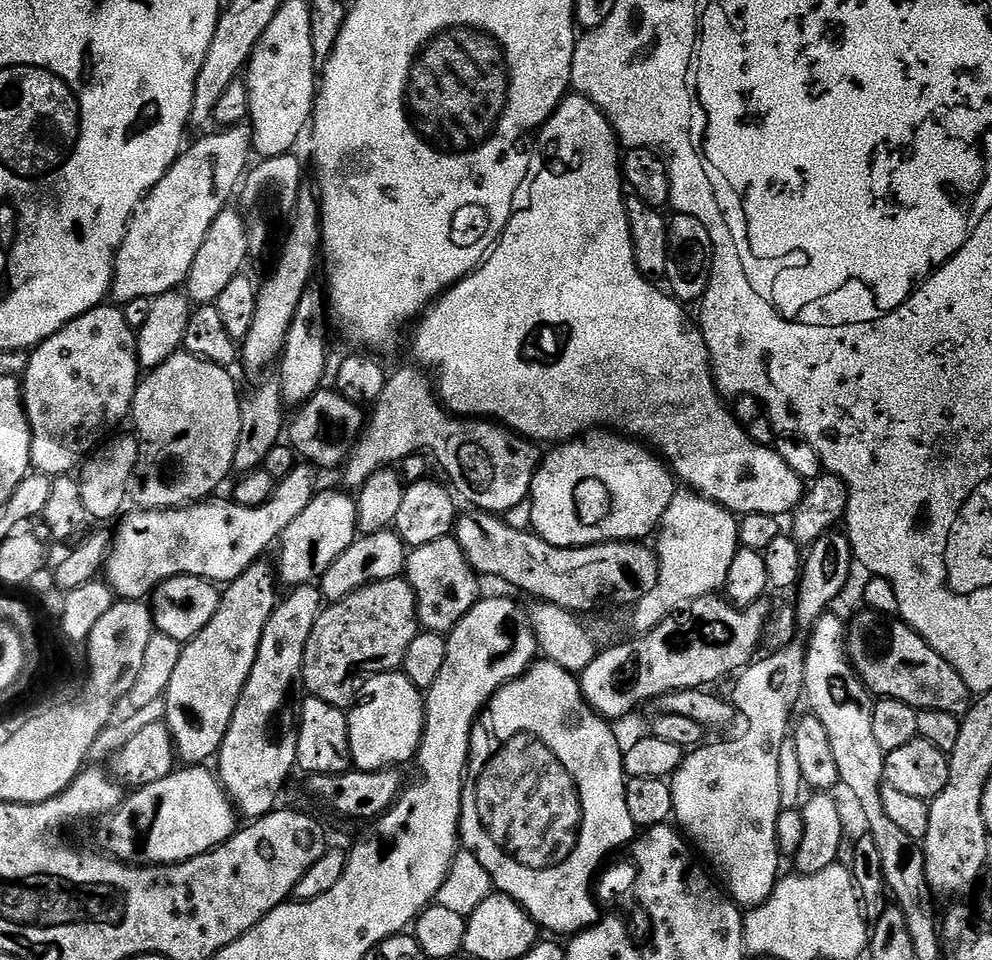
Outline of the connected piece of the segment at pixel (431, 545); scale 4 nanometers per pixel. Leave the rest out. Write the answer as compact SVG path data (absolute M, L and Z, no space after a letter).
M455 535L426 542L426 546L411 549L406 556L406 579L416 595L416 616L421 629L447 634L453 626L481 599L481 577L470 566Z

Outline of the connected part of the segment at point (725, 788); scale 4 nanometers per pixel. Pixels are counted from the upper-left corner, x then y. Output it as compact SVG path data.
M789 642L783 648L775 649L771 654L764 654L768 656L761 655L735 677L736 689L730 693L730 699L742 720L748 723L748 729L737 740L728 740L725 744L705 743L697 747L690 758L680 763L678 771L670 777L674 798L672 811L679 831L691 841L695 851L701 857L704 855L712 863L711 871L715 873L718 880L720 875L719 883L723 891L744 910L751 910L766 902L766 898L776 888L777 879L781 875L782 857L776 842L778 814L782 810L780 751L783 748L785 751L789 743L790 725L794 720L792 711L795 710L799 700L801 703L804 696L806 648L803 643L796 643Z

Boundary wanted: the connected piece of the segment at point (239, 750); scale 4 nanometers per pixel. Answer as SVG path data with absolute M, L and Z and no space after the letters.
M299 584L289 592L292 593L285 600L283 597L277 603L275 610L270 614L270 622L266 622L266 630L262 630L262 642L258 646L258 658L254 658L254 670L250 670L250 678L234 710L230 730L226 730L224 745L218 753L218 779L224 785L241 817L259 818L273 811L277 807L276 799L280 796L280 783L296 768L298 708L295 703L292 705L292 691L295 690L296 684L298 688L301 683L306 642L310 638L310 630L314 630L314 622L318 622L326 601L316 584Z

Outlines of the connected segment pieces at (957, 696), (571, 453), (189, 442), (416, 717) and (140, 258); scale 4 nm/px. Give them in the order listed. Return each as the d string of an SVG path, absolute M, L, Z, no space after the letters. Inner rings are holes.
M863 611L853 618L852 624L850 620L847 625L846 655L852 669L856 671L860 681L867 686L873 697L906 702L911 708L917 710L929 708L930 710L960 714L969 707L970 693L966 682L962 682L958 670L954 670L954 666L950 666L950 662L946 662L946 658L937 654L913 628L909 628L899 619L885 618L879 612Z
M593 430L579 438L561 443L548 457L539 461L532 479L530 503L532 527L555 548L585 548L619 540L647 541L659 529L666 506L675 498L678 481L667 463L643 443L612 430Z
M181 350L172 355L166 362L162 362L162 366L151 369L137 384L130 413L131 423L136 423L135 435L140 441L140 457L136 463L136 472L132 476L130 485L130 500L131 503L132 500L136 503L133 505L137 509L149 512L150 510L166 510L167 508L185 508L187 504L203 502L215 493L212 491L227 478L228 472L233 471L234 450L240 433L240 402L242 396L241 393L236 393L236 380L232 375L233 373L229 369Z
M403 671L383 672L366 680L356 703L347 713L353 765L362 772L378 772L400 766L396 764L404 764L407 760L415 761L424 733L424 701L421 689L416 688Z
M244 126L216 130L213 136L204 136L193 148L188 146L181 151L170 171L144 195L144 200L132 215L126 238L116 251L110 293L113 301L120 300L116 302L125 306L134 299L155 298L179 289L187 281L194 266L194 258L198 250L202 250L202 242L206 242L210 226L218 218L218 214L229 207L231 200L228 199L231 196L233 199L234 193L241 187L249 167L248 156L250 157L251 152L252 134Z

